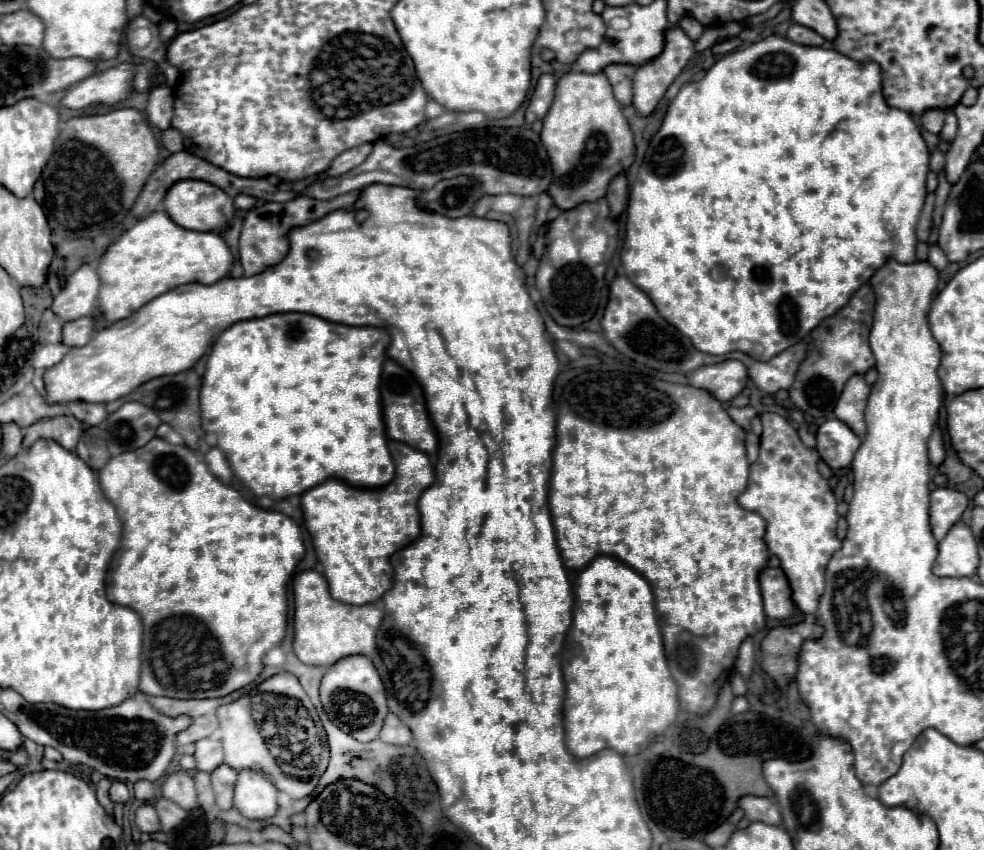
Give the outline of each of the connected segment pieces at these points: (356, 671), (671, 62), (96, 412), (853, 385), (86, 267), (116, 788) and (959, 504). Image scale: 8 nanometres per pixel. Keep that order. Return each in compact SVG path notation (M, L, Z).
M357 654L335 662L321 680L321 704L329 720L343 732L351 734L359 742L371 742L379 736L381 724L389 712L385 700L385 688L369 658Z
M677 26L677 28L665 30L665 44L663 44L661 54L651 58L649 62L637 66L637 72L635 72L635 78L633 78L633 106L635 106L637 114L647 116L655 110L657 102L663 98L669 84L681 74L681 70L685 68L685 64L691 60L693 54L695 54L693 40L683 32L683 28Z
M67 402L67 408L71 410L73 416L77 416L77 420L81 420L87 426L97 426L105 420L107 410L103 404L91 404L91 402Z
M861 374L851 376L851 380L847 382L845 390L841 392L837 406L833 410L833 414L843 420L845 424L849 424L849 428L853 428L853 432L857 432L857 436L865 436L865 420L863 420L863 412L867 406L867 398L869 398L869 386L865 384Z
M81 264L73 274L65 276L61 292L53 298L51 310L63 320L77 320L93 312L101 280L93 264Z
M113 780L111 788L109 788L109 796L111 796L113 802L127 802L131 798L127 784L121 782L121 780Z
M935 488L931 492L931 530L937 540L943 540L947 530L961 518L967 508L967 496L955 488Z

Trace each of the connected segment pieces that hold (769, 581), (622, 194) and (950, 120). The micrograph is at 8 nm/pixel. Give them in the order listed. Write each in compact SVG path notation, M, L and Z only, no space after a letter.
M765 568L759 574L759 586L763 596L765 614L769 618L787 620L793 616L795 606L791 602L791 590L781 568Z
M619 172L617 176L613 176L609 188L607 188L607 202L611 206L611 212L615 218L619 218L621 210L625 208L627 204L627 174L625 172Z
M947 110L945 126L943 126L943 130L941 130L941 138L947 140L947 142L951 142L953 136L955 136L955 132L957 132L957 118L955 118L955 114L953 114L951 110Z

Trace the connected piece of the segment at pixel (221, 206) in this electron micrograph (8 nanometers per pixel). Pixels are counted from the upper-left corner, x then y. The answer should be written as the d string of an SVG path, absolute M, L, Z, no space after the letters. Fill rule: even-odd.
M179 180L175 182L169 192L165 194L163 200L165 212L171 216L171 220L183 228L189 230L199 230L199 232L209 232L217 228L229 226L229 220L233 218L233 198L225 194L221 188L203 182L203 180Z

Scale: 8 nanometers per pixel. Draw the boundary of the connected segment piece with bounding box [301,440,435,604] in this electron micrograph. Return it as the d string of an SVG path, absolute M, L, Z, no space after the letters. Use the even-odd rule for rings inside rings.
M389 440L395 460L395 478L381 488L357 488L329 478L301 494L305 526L313 538L317 566L313 570L327 578L329 592L345 604L377 602L393 584L389 556L419 536L419 496L433 484L433 462L425 452Z

